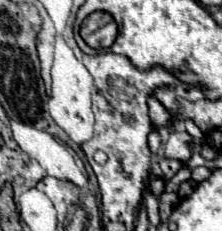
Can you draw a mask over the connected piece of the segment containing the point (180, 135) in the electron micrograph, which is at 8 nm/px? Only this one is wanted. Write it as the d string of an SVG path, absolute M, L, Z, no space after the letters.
M171 131L171 135L165 141L163 157L165 159L175 159L175 161L187 161L191 157L191 135L183 131Z

